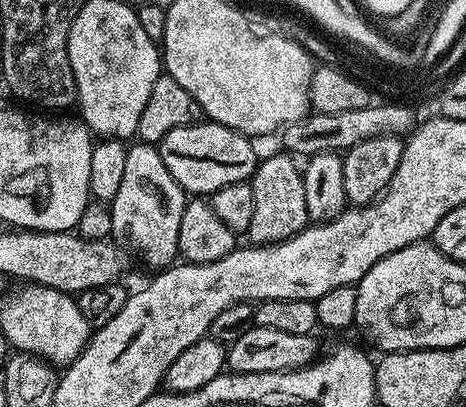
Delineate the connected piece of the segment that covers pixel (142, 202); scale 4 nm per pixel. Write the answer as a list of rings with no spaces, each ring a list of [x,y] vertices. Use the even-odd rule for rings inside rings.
[[[134,143],[127,148],[126,154],[128,159],[124,162],[124,176],[120,182],[120,191],[116,191],[114,200],[109,202],[114,224],[113,236],[115,238],[122,237],[121,244],[135,258],[138,256],[144,264],[151,265],[151,270],[161,271],[175,264],[176,258],[179,256],[180,215],[184,215],[188,194],[185,189],[179,187],[176,179],[172,179],[172,171],[168,171],[168,167],[164,167],[164,159],[160,159],[155,146]]]

